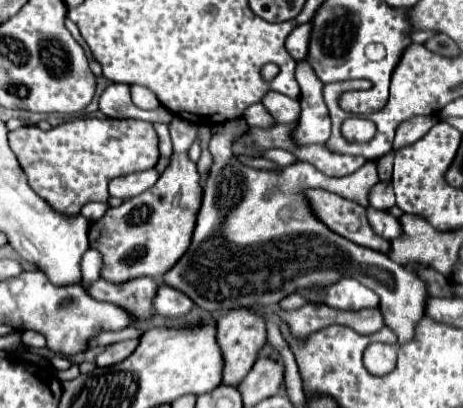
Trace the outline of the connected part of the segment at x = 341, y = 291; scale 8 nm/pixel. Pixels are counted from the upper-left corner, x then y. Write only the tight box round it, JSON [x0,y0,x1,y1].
[321,277,379,311]

